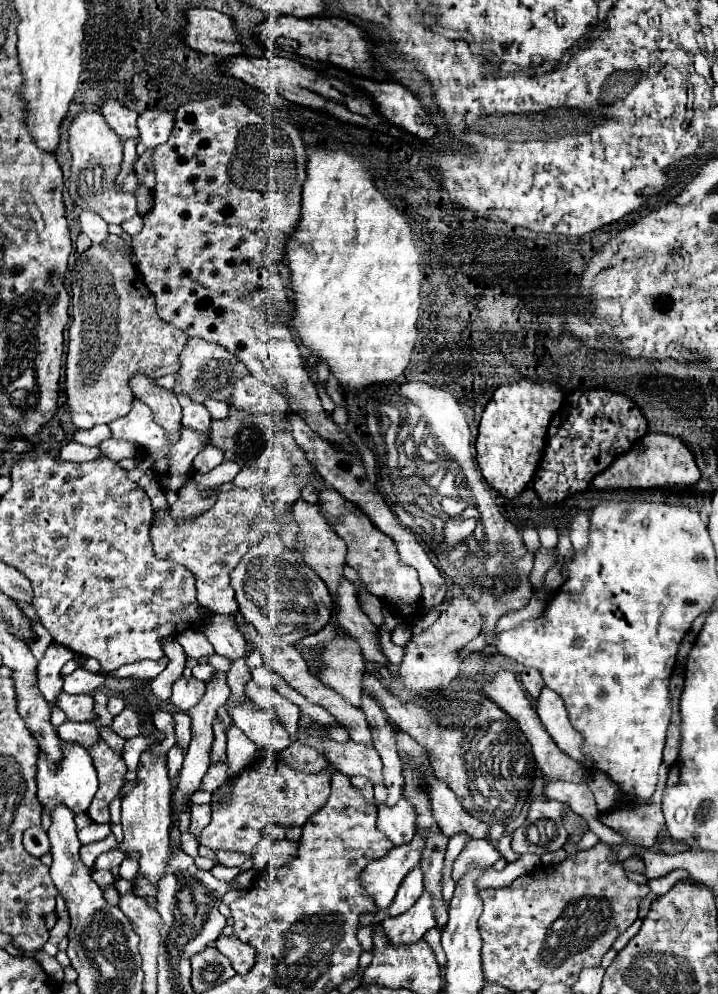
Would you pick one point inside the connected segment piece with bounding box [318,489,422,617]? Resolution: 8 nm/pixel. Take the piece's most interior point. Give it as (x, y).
(374, 556)

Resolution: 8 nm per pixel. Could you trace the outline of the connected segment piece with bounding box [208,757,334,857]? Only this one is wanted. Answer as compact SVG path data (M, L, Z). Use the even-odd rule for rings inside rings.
M266 757L254 759L228 785L222 785L214 791L210 827L212 835L216 837L208 839L208 847L254 857L256 847L260 843L260 833L264 831L266 825L278 823L282 827L294 827L294 825L302 827L312 813L324 807L330 795L330 779L334 765L330 763L328 767L330 769L324 769L320 773L310 773L310 771L294 771L294 767L288 767L280 759L266 759ZM288 809L298 809L298 813L292 817L282 817L288 813Z

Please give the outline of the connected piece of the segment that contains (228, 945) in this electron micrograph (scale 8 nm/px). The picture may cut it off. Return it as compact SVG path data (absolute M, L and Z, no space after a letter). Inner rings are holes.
M220 935L216 939L216 949L220 953L224 953L232 961L232 967L236 969L236 973L246 973L254 965L256 949L246 945L246 943L242 943L242 941L238 941L236 937L224 937L224 935Z

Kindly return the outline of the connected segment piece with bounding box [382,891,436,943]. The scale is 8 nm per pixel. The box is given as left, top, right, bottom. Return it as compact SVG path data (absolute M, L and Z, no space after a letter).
M424 891L416 905L412 905L406 913L398 917L386 917L382 925L392 943L414 943L422 939L424 933L436 925L432 911L432 895Z

